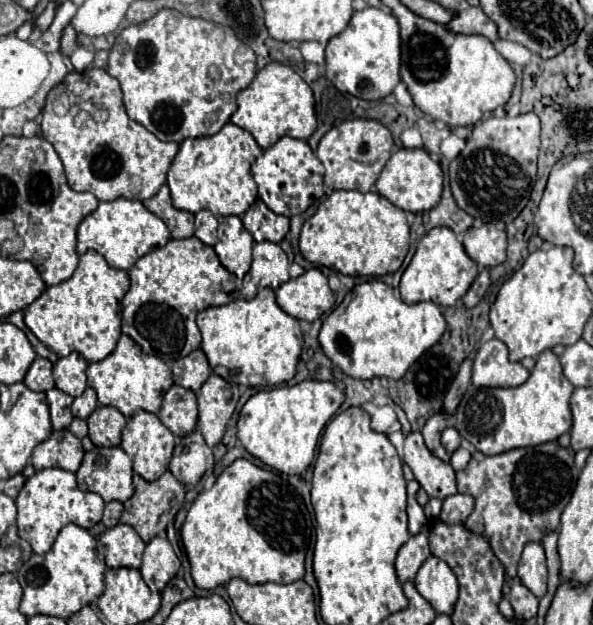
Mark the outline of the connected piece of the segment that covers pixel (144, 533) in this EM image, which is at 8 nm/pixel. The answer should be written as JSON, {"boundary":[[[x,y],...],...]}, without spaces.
{"boundary":[[[164,472],[154,482],[148,482],[142,476],[134,474],[134,488],[136,488],[134,496],[124,502],[124,514],[120,520],[124,524],[130,524],[144,542],[150,542],[154,536],[164,532],[168,524],[174,521],[175,515],[184,502],[184,488],[170,472]]]}

